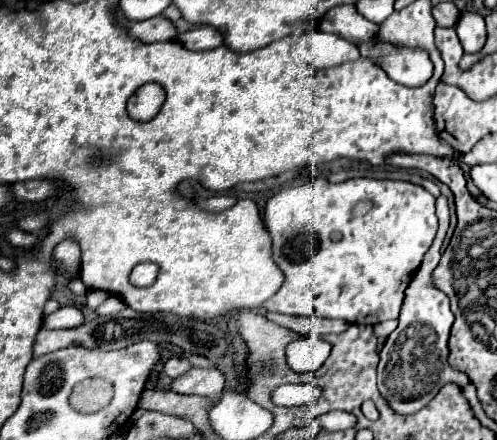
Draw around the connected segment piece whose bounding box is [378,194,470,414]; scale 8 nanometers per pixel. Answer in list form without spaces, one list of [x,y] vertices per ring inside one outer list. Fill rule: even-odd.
[[[442,194],[438,196],[438,220],[440,220],[440,228],[434,238],[434,244],[426,252],[420,270],[408,284],[406,298],[400,310],[400,324],[388,336],[386,346],[382,348],[382,354],[380,354],[380,364],[378,364],[378,390],[382,396],[390,396],[386,400],[400,414],[412,414],[414,410],[420,410],[422,406],[426,406],[426,402],[430,402],[432,396],[446,382],[454,382],[458,386],[470,384],[468,374],[450,366],[448,362],[448,356],[450,356],[448,336],[450,336],[450,328],[454,322],[454,314],[450,310],[448,296],[430,284],[430,274],[440,262],[440,256],[442,256],[440,250],[442,250],[444,236],[450,226],[450,206],[448,206],[448,198]]]

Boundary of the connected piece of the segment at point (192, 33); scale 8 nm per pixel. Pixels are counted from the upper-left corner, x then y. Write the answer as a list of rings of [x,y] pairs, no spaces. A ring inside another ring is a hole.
[[[198,26],[178,34],[178,42],[188,50],[212,50],[222,46],[222,34],[218,34],[212,26]]]

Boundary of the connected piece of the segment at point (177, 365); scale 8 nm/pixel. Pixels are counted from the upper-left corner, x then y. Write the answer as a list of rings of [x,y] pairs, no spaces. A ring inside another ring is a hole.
[[[184,356],[182,358],[170,358],[164,364],[164,374],[174,380],[174,378],[180,378],[182,374],[186,374],[190,368],[192,368],[192,364],[188,358],[184,358]]]

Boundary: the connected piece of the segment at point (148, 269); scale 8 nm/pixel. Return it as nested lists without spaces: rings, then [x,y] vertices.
[[[144,262],[144,264],[134,266],[134,270],[130,272],[130,284],[132,286],[150,286],[150,284],[154,284],[156,276],[158,276],[158,266],[152,262]]]

